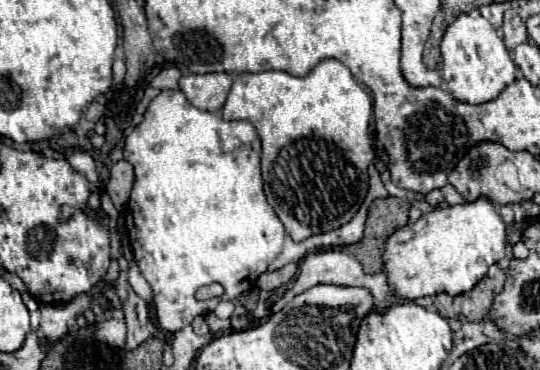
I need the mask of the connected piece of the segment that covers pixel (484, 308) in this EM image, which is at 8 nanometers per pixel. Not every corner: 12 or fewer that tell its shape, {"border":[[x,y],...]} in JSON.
{"border":[[491,265],[467,293],[435,297],[447,319],[481,321],[505,285],[505,273]]}

